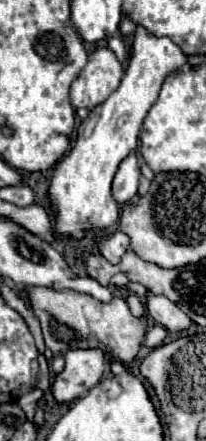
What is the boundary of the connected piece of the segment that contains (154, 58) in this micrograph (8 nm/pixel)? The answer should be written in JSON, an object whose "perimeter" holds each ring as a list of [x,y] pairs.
{"perimeter":[[[137,27],[133,41],[133,55],[121,79],[121,85],[111,97],[97,105],[77,131],[77,141],[69,155],[65,155],[51,179],[51,201],[57,207],[57,231],[79,239],[85,229],[101,231],[119,219],[119,203],[111,193],[113,175],[119,163],[137,147],[143,121],[157,101],[165,77],[187,63],[185,53],[169,37],[155,37],[147,29]]]}

